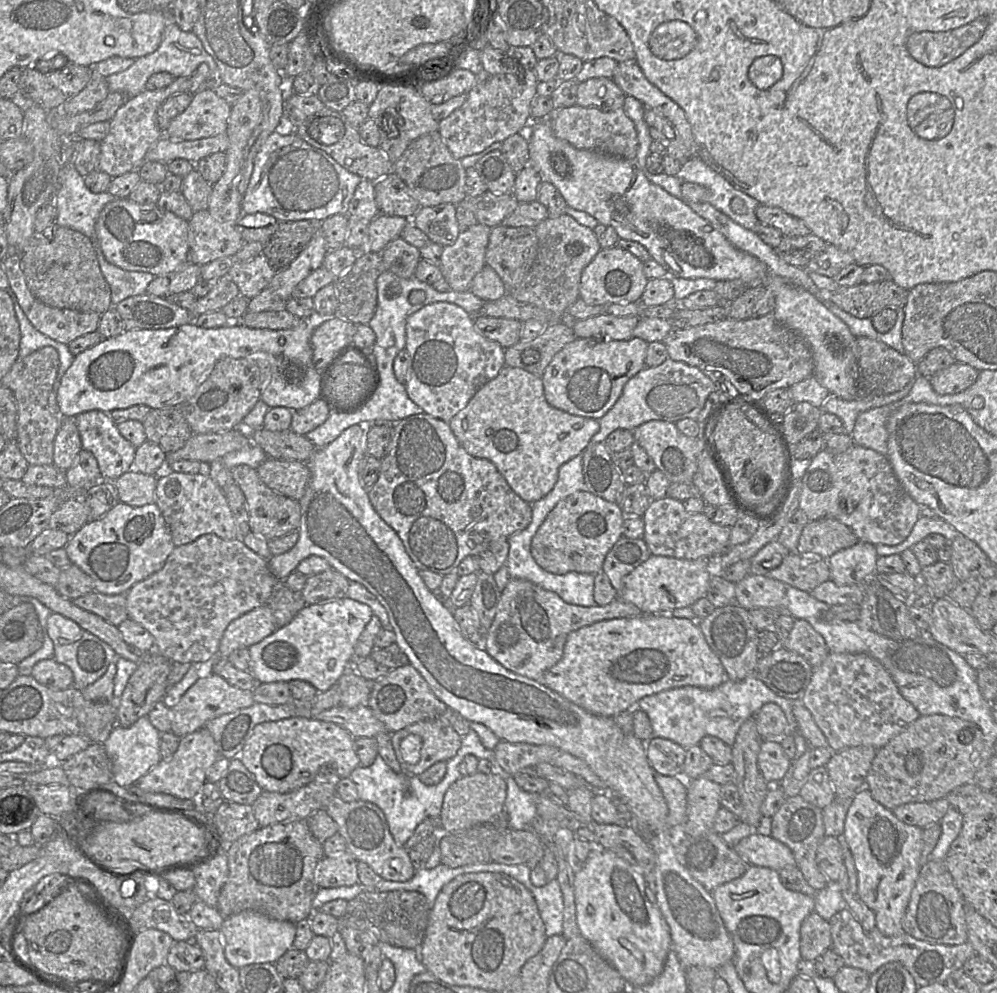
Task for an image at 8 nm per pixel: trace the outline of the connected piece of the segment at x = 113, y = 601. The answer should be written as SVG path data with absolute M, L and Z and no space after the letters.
M94 590L72 601L76 606L100 616L115 626L129 618L127 593L107 595Z

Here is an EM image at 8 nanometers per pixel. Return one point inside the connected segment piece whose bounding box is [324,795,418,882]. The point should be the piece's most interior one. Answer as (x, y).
(363, 825)

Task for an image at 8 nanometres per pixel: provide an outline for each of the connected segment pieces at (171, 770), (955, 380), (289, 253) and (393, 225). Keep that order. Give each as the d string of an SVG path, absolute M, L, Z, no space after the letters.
M205 727L180 738L177 751L171 758L162 759L147 774L139 778L134 786L149 793L164 793L181 799L197 800L210 767L219 758L215 740Z
M956 361L934 374L930 383L937 394L957 394L970 387L979 373L972 366Z
M310 220L279 222L274 234L263 244L262 252L276 273L286 269L312 237L320 233L321 222Z
M377 215L369 222L366 250L381 253L392 240L400 237L409 220L401 216Z

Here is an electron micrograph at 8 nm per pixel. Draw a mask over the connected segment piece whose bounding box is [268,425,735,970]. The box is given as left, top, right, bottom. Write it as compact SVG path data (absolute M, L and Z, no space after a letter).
M353 425L345 429L334 441L317 448L306 462L310 479L304 495L299 500L301 521L299 538L289 551L272 555L268 565L277 580L285 580L299 563L310 556L322 557L332 569L349 581L362 584L371 592L387 612L396 644L407 655L409 663L426 680L435 696L449 709L457 711L469 722L480 723L490 729L500 741L549 745L557 747L584 760L607 789L623 802L632 814L635 830L650 845L656 855L655 896L672 940L672 948L685 968L701 966L717 970L732 963L735 947L711 891L695 880L680 862L676 847L671 841L667 824L668 805L655 781L654 770L646 754L646 742L634 733L624 732L613 720L592 714L577 706L544 684L516 674L494 660L482 645L469 642L461 634L452 609L437 592L431 591L419 574L418 568L407 554L403 542L395 530L375 511L366 490L360 482L359 465L367 454L367 427Z

